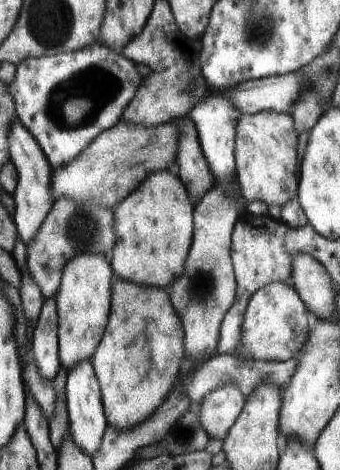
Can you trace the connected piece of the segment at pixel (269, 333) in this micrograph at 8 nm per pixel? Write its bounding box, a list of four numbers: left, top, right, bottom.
[235,281,308,361]

